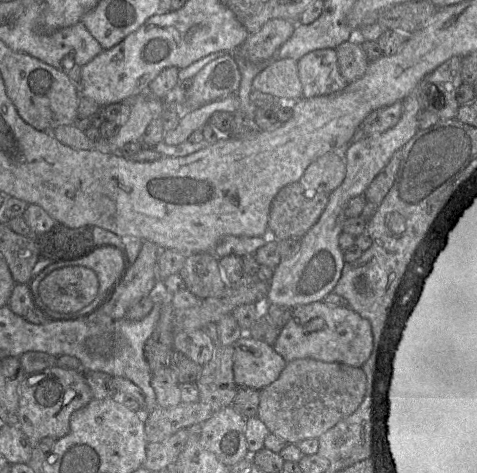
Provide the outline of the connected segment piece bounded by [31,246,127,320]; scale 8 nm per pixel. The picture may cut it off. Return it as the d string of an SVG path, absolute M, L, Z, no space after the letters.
M101 246L97 247L92 253L82 258L50 264L42 269L39 273L35 274L31 281L46 270L49 270L49 273L51 273L54 270L69 266L84 266L92 269L96 273L99 281L97 296L83 310L73 311L69 314L57 313L45 308L45 314L50 319L75 319L78 317L86 317L95 312L108 298L112 289L116 286L127 270L125 264L125 255L121 249L115 246Z

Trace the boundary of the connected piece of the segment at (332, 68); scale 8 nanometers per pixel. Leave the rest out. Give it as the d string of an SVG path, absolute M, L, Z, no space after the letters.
M331 48L314 50L299 59L298 75L303 98L331 95L348 84L339 70L337 52Z

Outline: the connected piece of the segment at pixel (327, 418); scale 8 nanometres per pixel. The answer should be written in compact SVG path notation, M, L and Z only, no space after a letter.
M310 358L292 360L274 382L260 390L256 416L271 434L290 444L319 438L357 409L365 395L366 383L366 375L360 367Z

